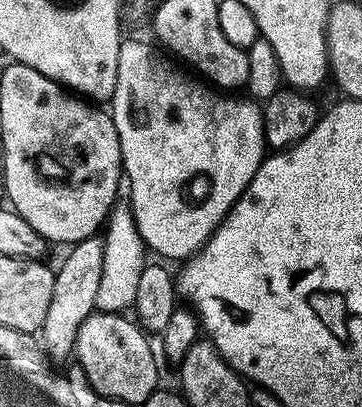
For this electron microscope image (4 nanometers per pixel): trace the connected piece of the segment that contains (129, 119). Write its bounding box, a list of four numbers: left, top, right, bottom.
[108,39,268,262]

